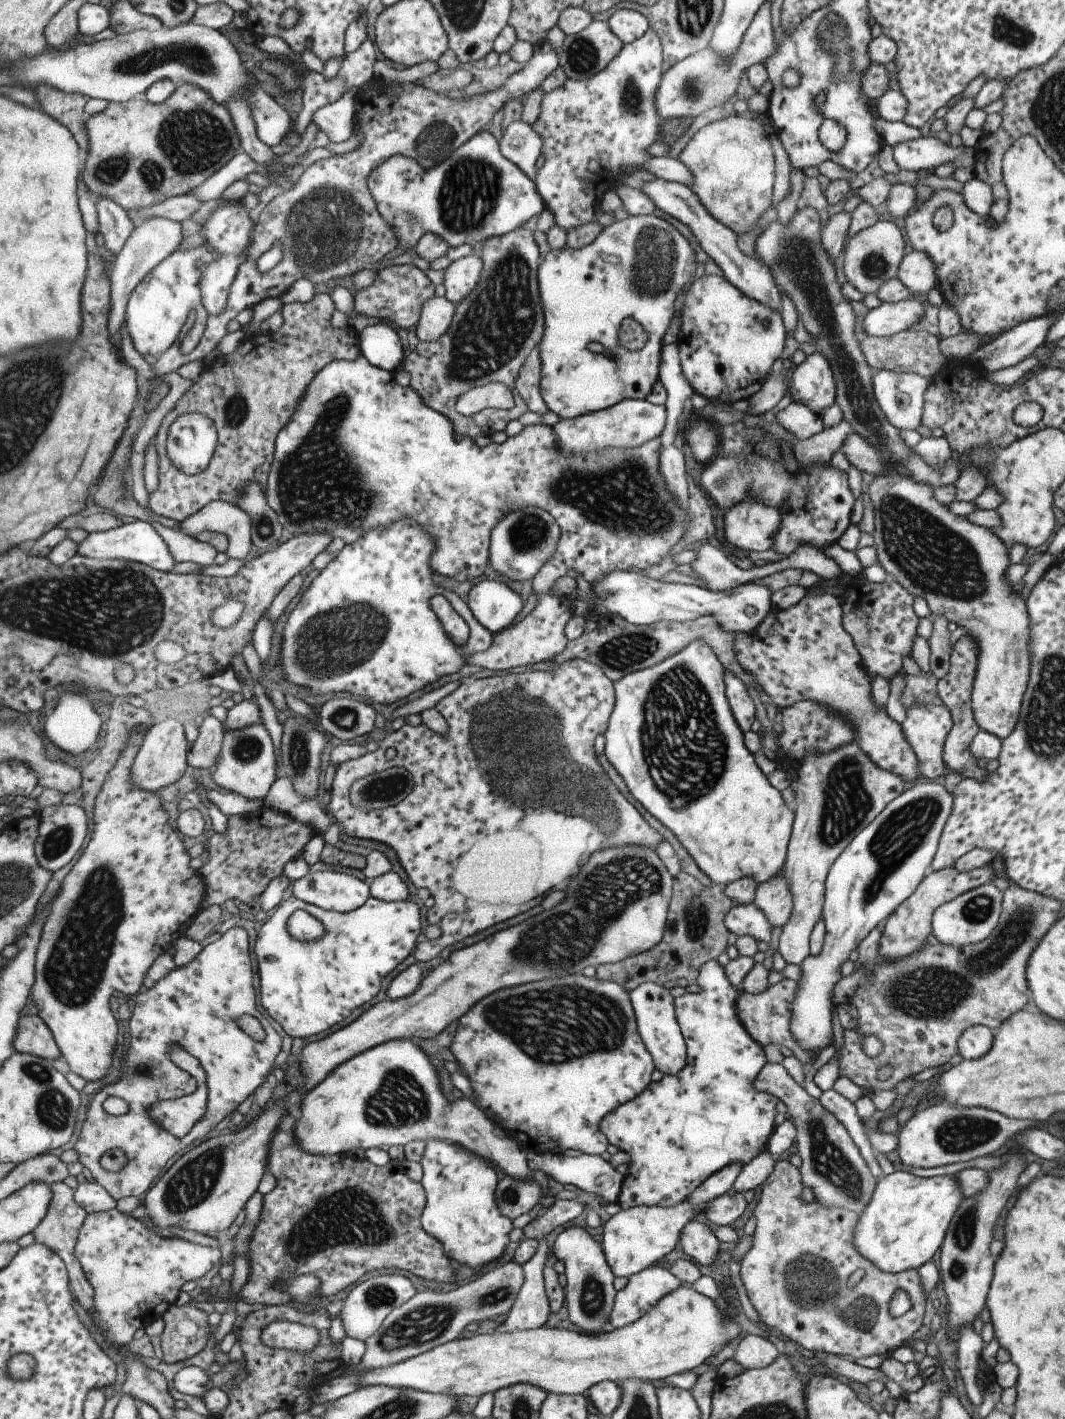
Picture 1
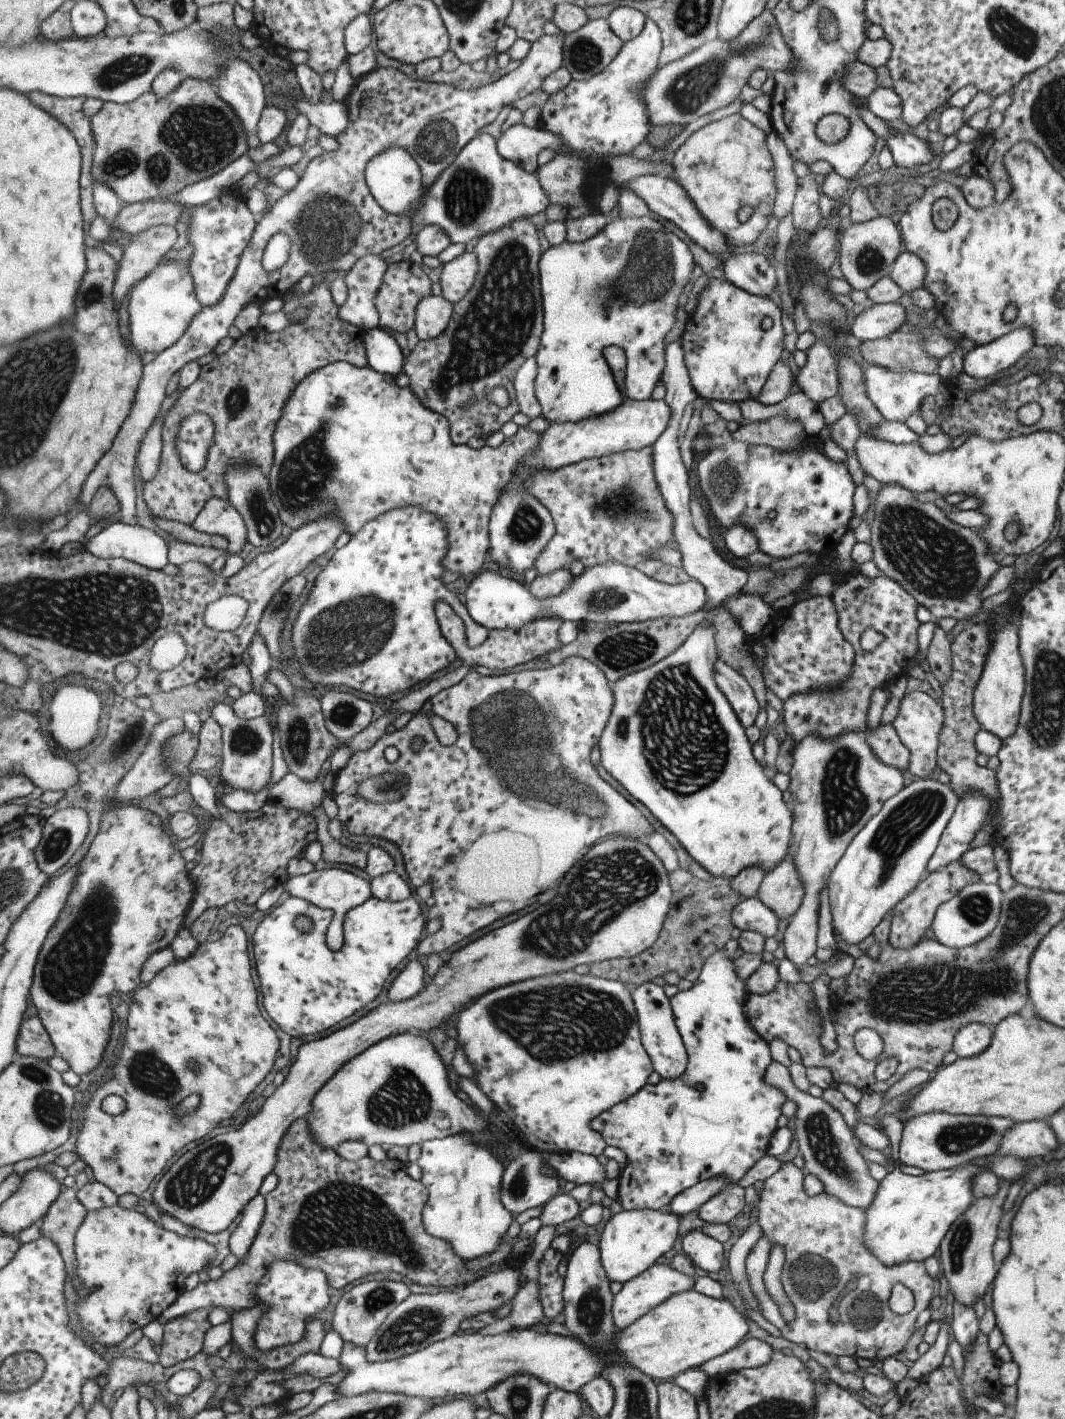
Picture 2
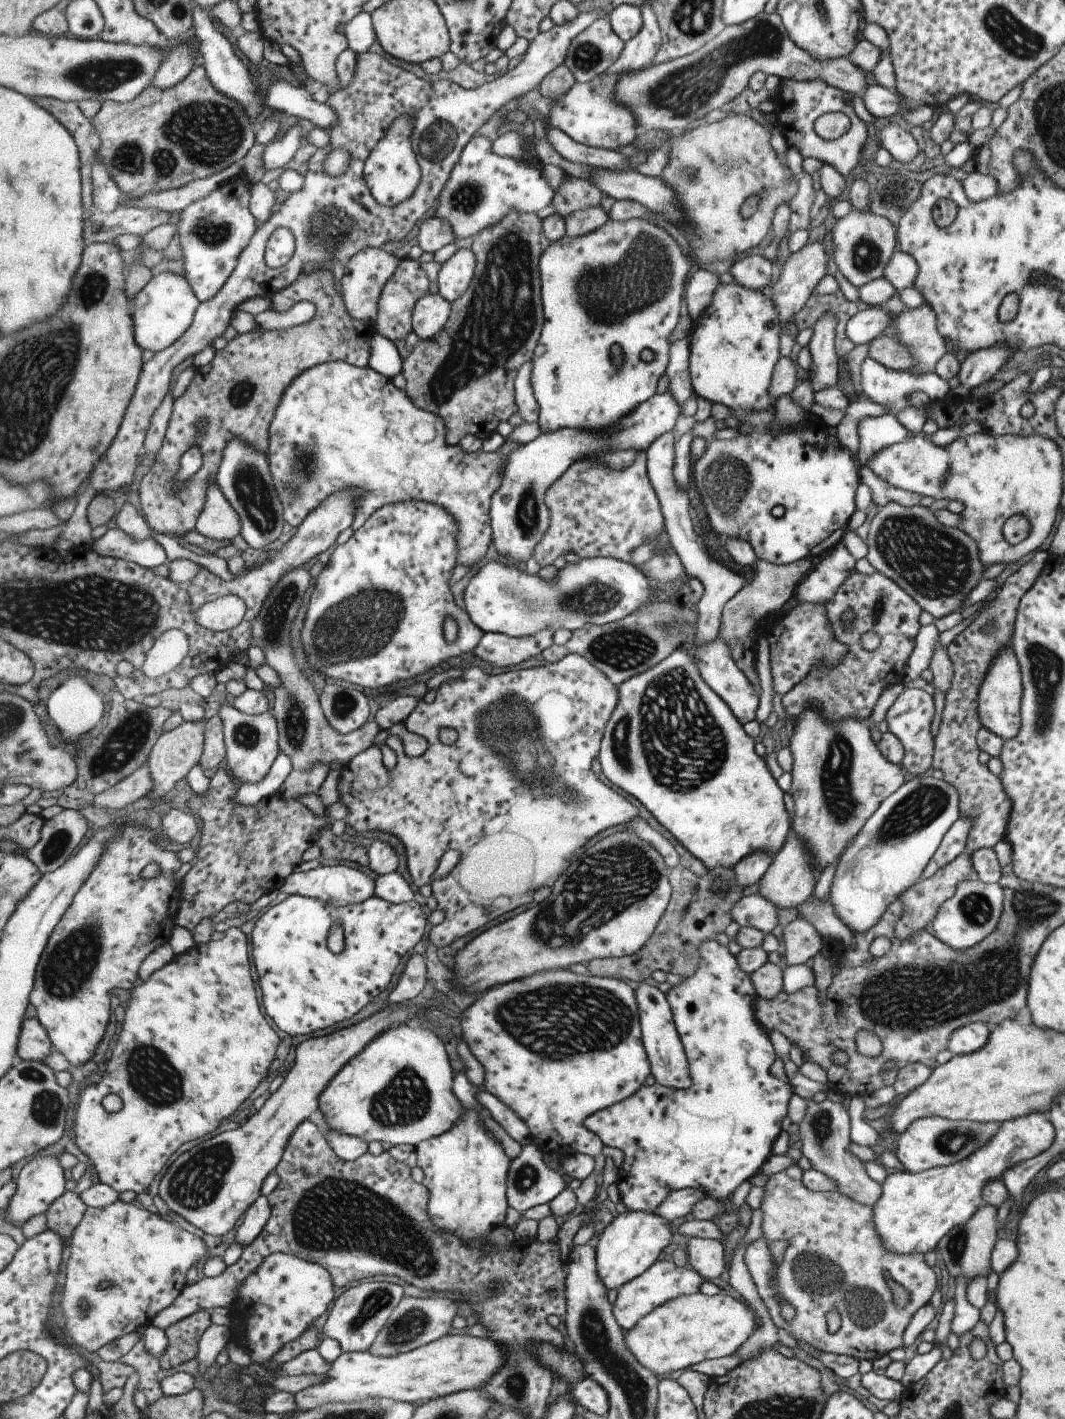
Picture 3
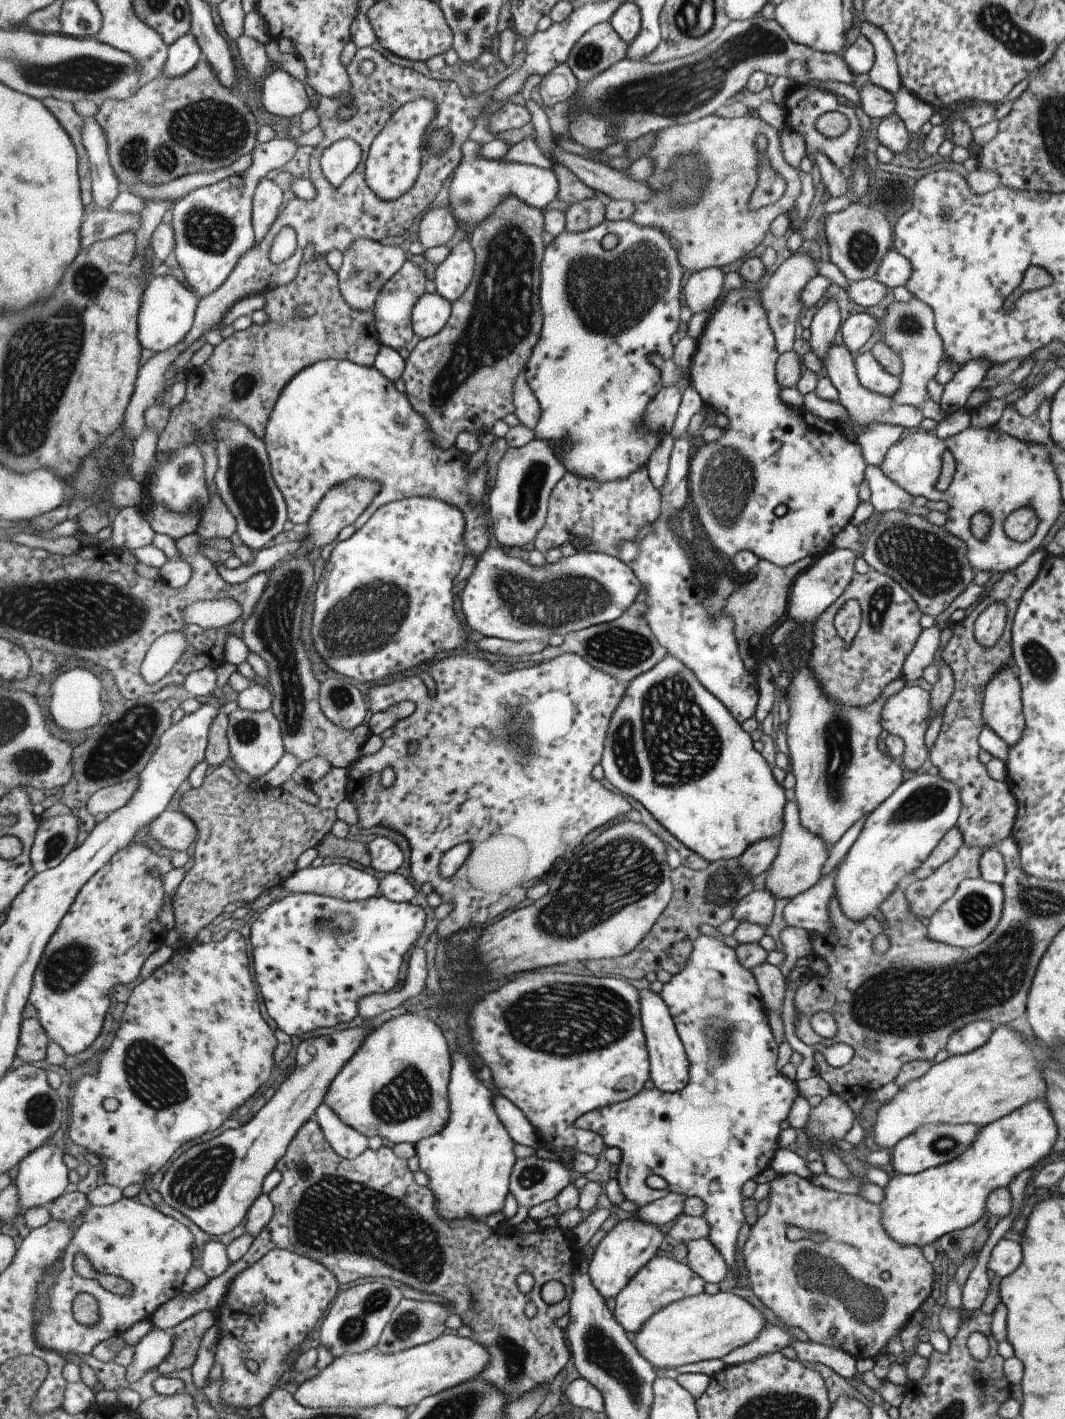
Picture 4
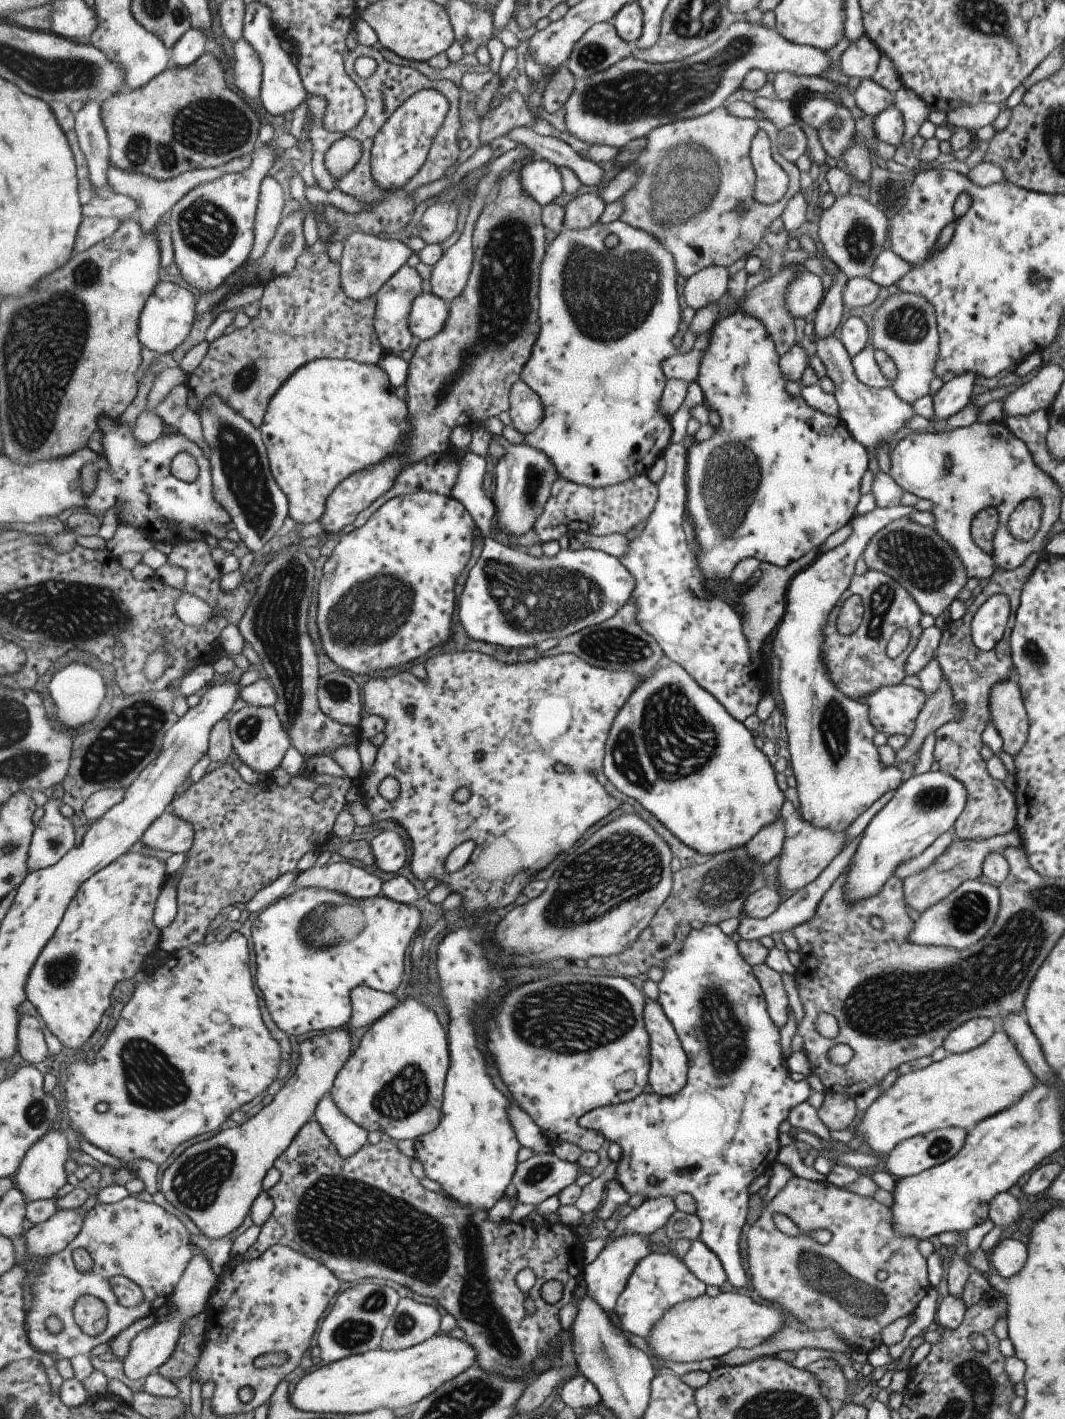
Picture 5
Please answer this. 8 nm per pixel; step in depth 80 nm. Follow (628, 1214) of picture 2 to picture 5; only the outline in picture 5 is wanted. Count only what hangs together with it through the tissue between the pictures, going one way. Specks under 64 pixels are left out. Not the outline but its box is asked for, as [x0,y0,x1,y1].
[583,1234,649,1313]

